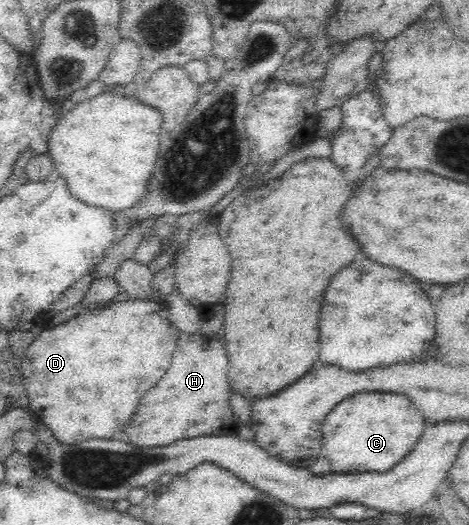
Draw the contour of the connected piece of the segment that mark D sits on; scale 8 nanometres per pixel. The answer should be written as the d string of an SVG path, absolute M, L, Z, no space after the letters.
M118 298L100 307L91 307L89 312L80 314L50 330L43 330L40 336L34 339L34 342L21 356L22 382L24 383L24 388L27 390L29 408L40 424L46 425L52 431L52 435L54 435L56 440L68 445L75 445L78 442L82 442L82 440L90 440L90 438L112 440L118 432L122 432L126 428L126 424L130 422L130 418L134 416L138 400L144 396L144 392L148 392L162 378L162 374L170 366L172 348L178 344L181 332L171 323L169 316L168 307L166 307L164 300L156 302L150 299L126 298L123 300Z

